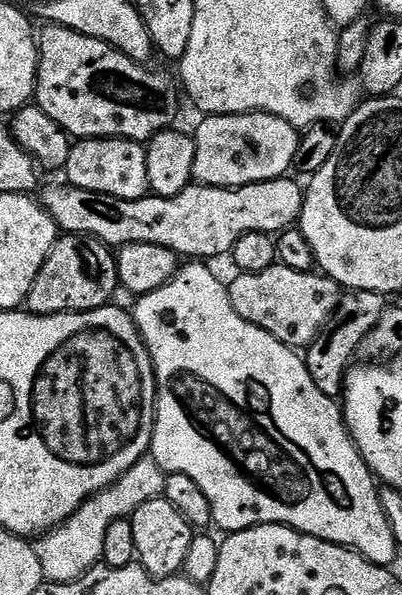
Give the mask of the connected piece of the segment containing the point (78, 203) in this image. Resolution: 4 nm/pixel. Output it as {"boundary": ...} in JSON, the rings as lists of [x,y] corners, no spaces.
{"boundary":[[[290,176],[264,180],[247,186],[204,186],[191,184],[171,198],[147,196],[136,200],[113,198],[107,194],[97,194],[81,190],[69,184],[50,186],[40,194],[42,207],[52,216],[59,231],[67,234],[89,234],[99,238],[111,248],[121,248],[128,244],[156,244],[168,248],[173,254],[186,260],[210,260],[221,254],[229,255],[234,249],[236,240],[248,232],[260,232],[271,236],[283,230],[289,230],[302,217],[303,187],[297,186]]]}

